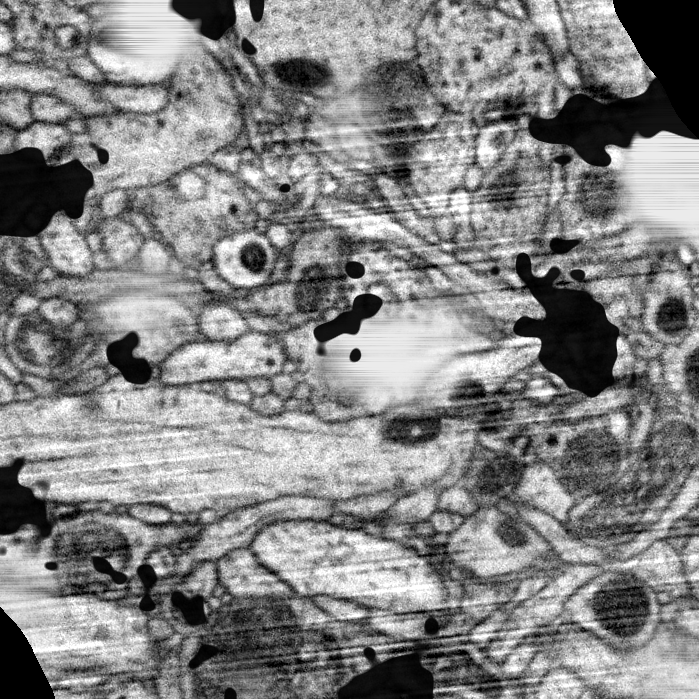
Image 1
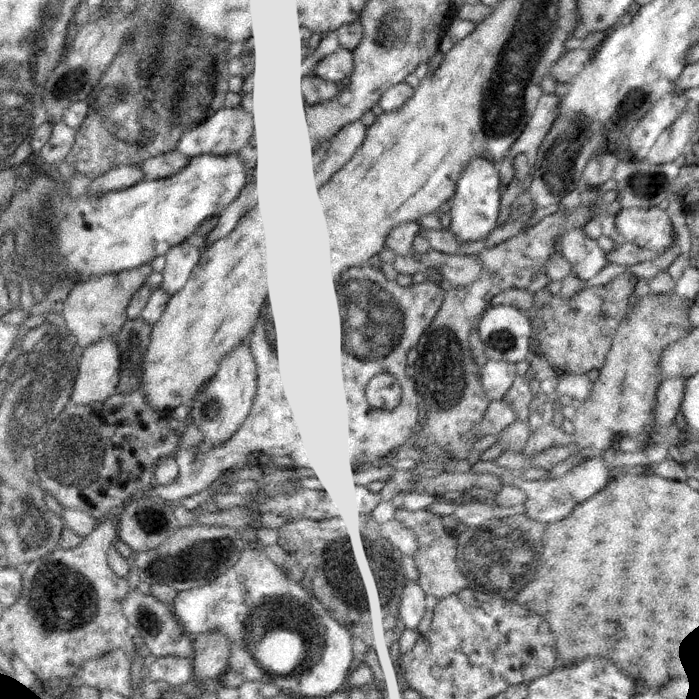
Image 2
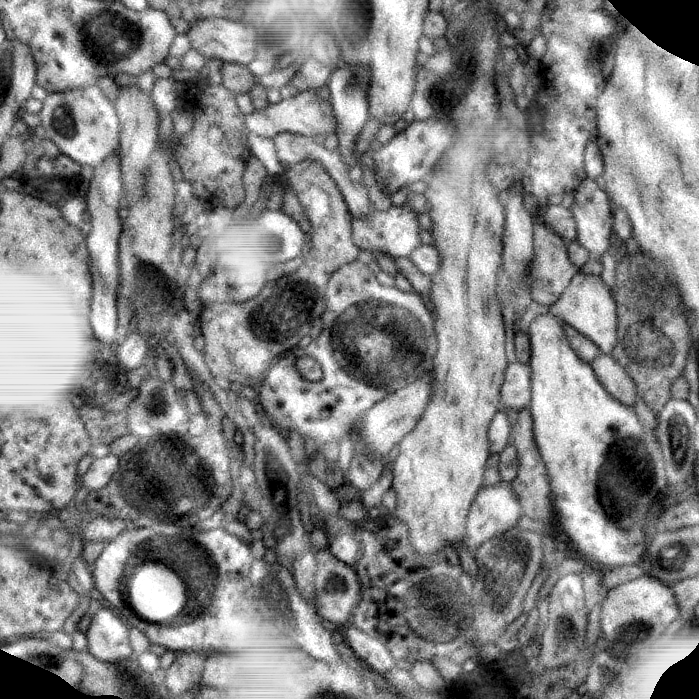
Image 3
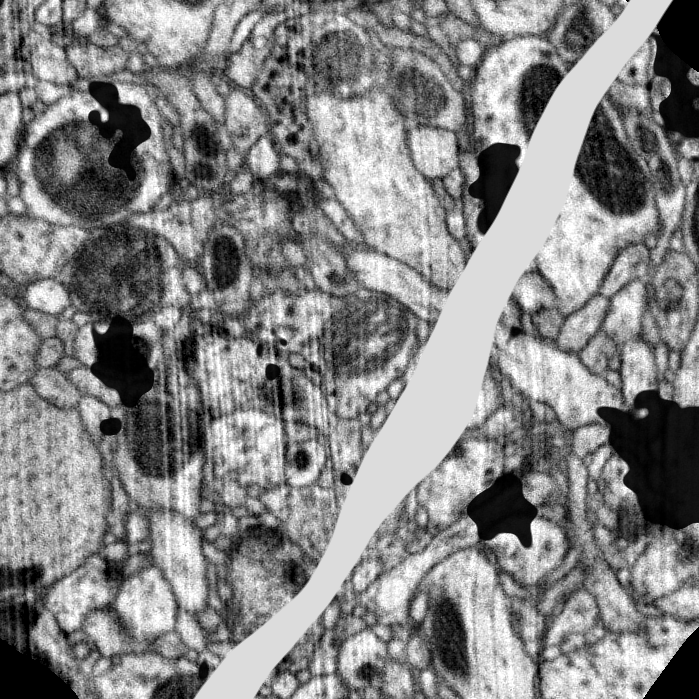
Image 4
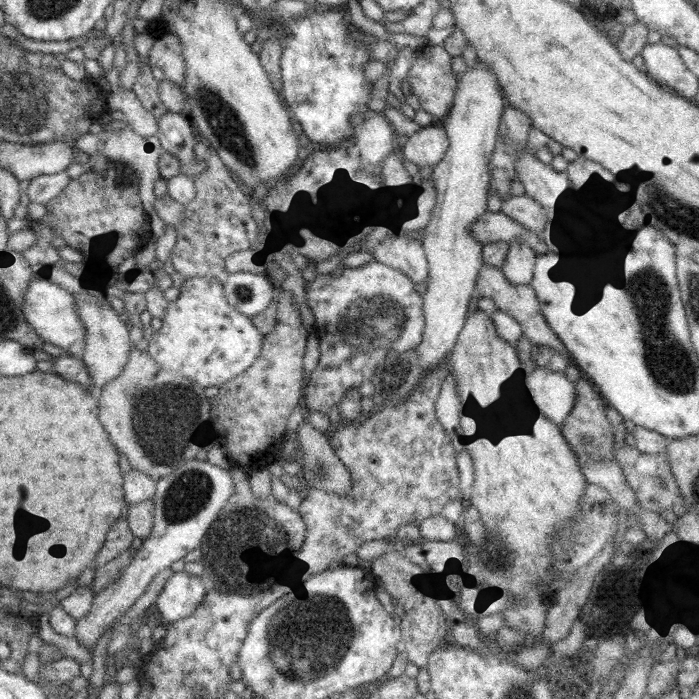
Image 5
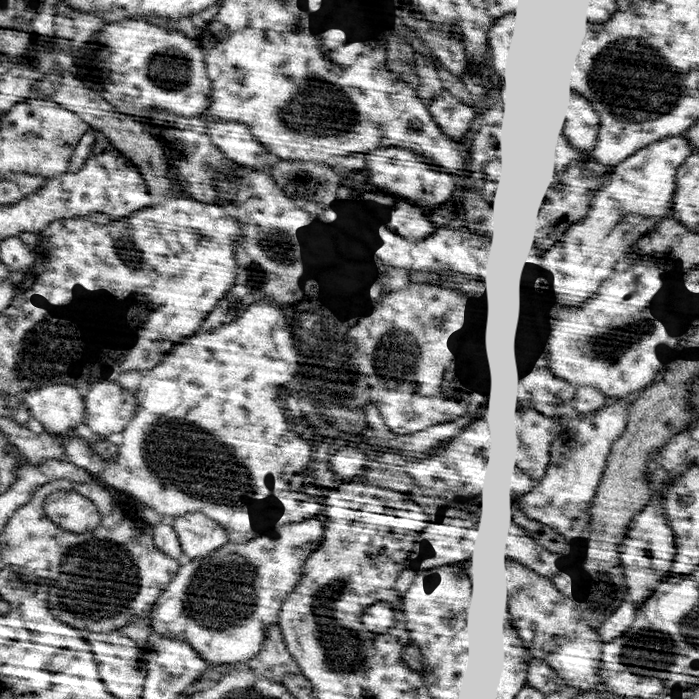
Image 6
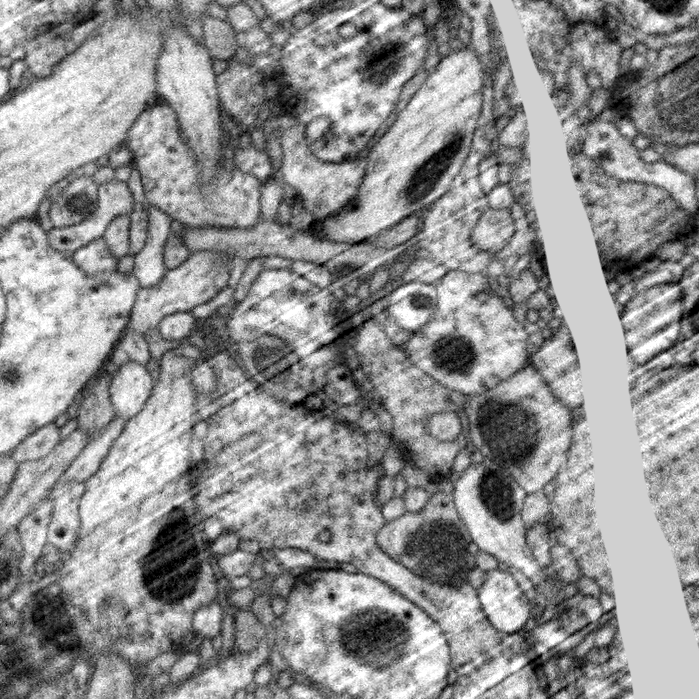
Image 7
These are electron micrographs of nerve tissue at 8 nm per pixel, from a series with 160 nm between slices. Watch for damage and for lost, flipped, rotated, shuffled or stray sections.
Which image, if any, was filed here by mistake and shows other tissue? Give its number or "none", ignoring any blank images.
6

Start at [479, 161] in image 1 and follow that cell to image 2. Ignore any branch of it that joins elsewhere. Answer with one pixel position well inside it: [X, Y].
[411, 606]

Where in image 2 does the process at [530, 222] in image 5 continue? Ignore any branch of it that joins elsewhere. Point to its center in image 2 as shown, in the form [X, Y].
[402, 27]

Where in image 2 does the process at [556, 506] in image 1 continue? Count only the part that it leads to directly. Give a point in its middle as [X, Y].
[97, 372]

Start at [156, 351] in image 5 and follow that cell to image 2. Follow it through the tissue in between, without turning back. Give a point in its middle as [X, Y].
[496, 377]

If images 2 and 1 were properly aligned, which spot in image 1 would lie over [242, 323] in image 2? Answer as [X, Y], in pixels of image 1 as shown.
[380, 427]

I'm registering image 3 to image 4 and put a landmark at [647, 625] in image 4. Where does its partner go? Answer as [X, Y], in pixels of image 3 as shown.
[543, 4]

